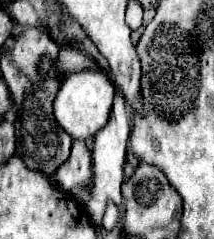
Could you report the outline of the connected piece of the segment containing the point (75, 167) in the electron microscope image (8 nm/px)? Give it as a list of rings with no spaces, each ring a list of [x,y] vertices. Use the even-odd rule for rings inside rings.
[[[84,140],[73,141],[76,142],[73,142],[69,159],[63,163],[63,165],[61,165],[61,167],[59,167],[59,169],[53,175],[51,175],[51,177],[48,177],[50,183],[53,183],[53,185],[57,184],[60,189],[63,189],[67,192],[82,184],[82,178],[84,178],[84,174],[93,174],[91,168],[91,156],[86,142],[83,142]]]

